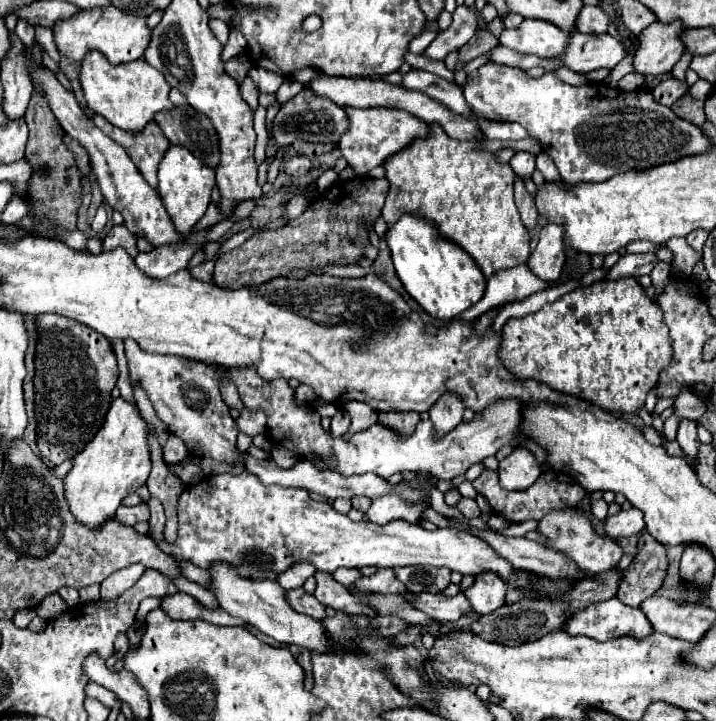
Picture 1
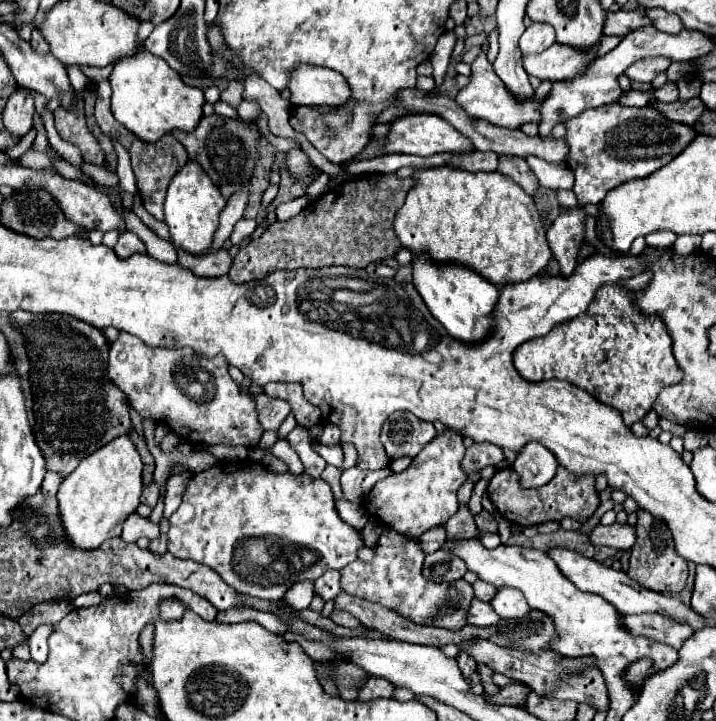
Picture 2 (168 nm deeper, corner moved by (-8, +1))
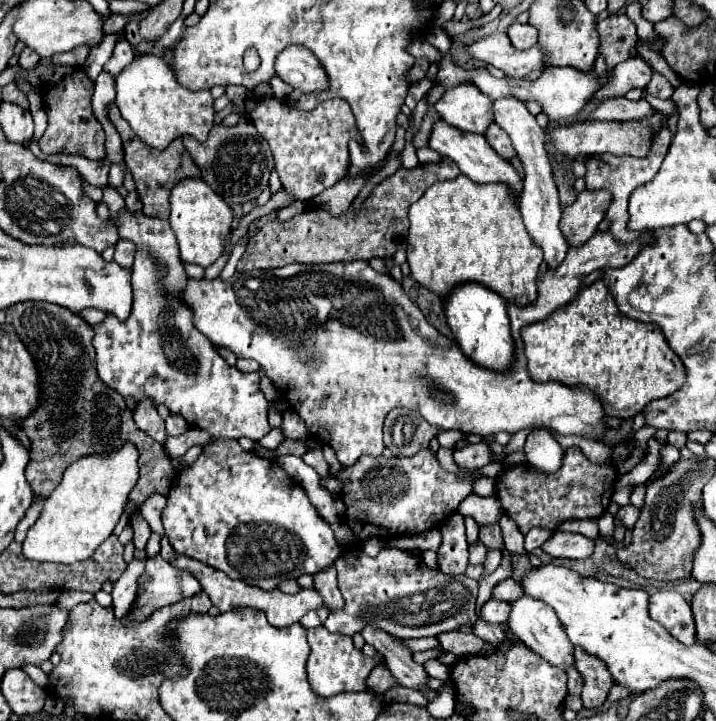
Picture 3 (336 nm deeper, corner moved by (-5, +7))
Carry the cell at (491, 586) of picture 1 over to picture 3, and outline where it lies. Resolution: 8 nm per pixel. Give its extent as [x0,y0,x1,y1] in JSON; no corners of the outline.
[509,596,575,672]

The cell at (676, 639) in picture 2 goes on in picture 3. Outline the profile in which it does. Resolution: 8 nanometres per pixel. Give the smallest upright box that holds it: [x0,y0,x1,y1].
[649,590,695,644]

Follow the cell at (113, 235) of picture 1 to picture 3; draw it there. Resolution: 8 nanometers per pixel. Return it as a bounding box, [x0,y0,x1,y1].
[115,240,135,268]

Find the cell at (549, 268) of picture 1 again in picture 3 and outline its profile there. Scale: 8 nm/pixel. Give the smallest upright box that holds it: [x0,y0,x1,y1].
[561,190,613,246]

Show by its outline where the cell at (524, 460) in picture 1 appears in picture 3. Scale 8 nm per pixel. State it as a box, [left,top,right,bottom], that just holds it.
[525,430,563,474]

